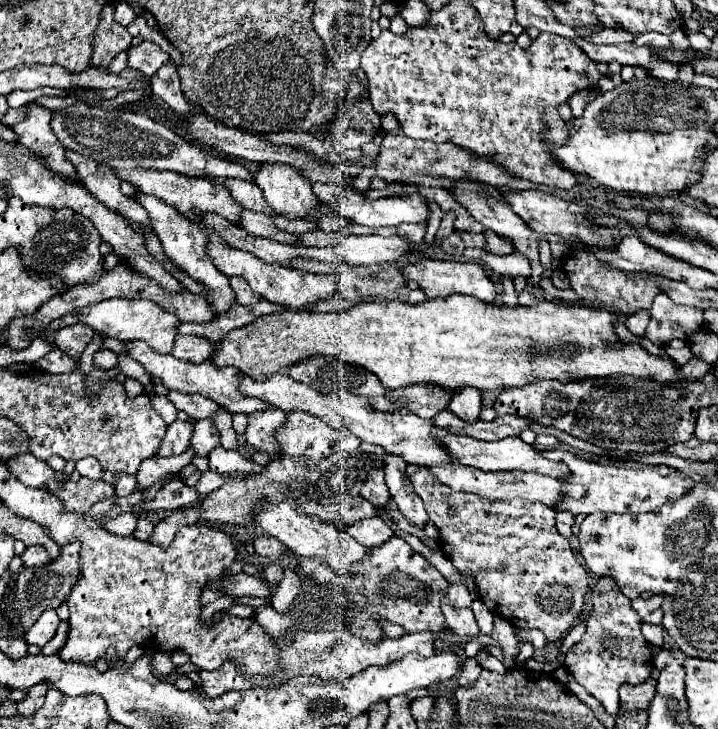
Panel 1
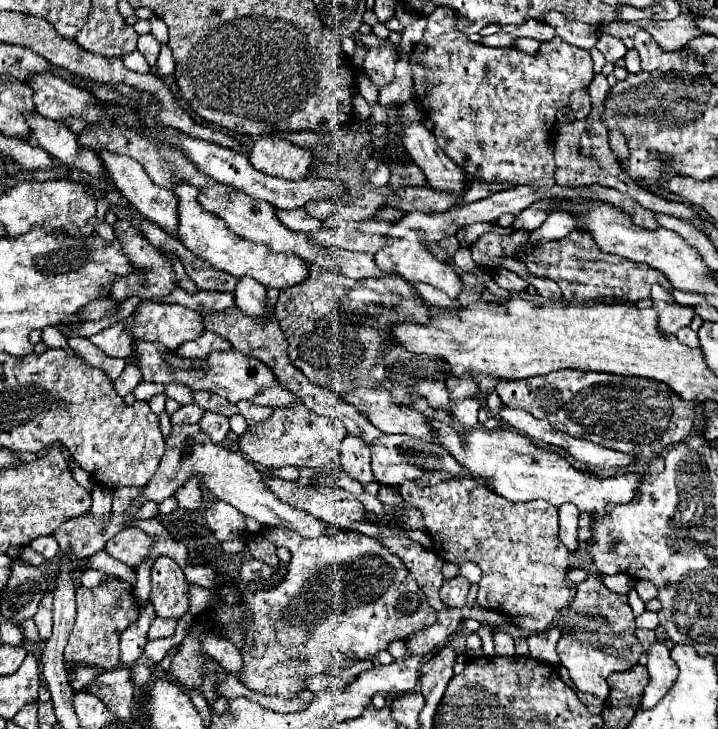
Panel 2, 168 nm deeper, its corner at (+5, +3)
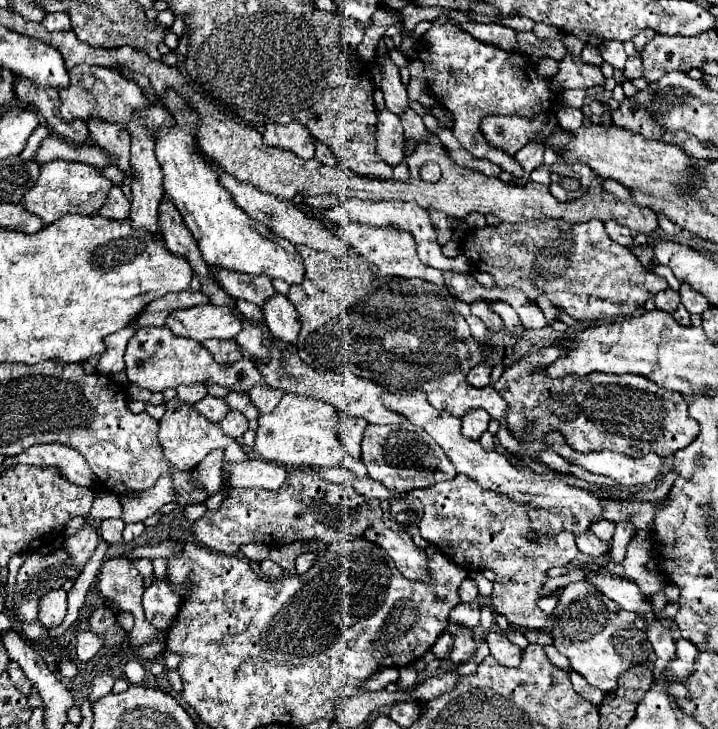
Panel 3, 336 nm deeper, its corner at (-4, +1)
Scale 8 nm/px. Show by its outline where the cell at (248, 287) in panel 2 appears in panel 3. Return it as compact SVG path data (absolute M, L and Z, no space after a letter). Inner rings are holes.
M276 293L276 297L272 297L272 301L262 307L262 313L266 319L266 327L274 339L296 345L300 333L300 317L294 305L284 295Z

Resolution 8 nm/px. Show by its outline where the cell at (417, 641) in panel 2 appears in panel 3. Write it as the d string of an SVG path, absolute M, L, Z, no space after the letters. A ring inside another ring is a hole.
M472 601L472 603L460 603L456 609L452 609L452 617L450 623L454 625L466 625L470 629L480 625L480 601Z

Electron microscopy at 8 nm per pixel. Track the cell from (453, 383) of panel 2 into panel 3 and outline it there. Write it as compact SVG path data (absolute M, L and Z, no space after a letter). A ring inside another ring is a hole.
M480 363L469 371L466 380L470 381L474 387L486 387L490 385L491 371L492 367L488 363Z

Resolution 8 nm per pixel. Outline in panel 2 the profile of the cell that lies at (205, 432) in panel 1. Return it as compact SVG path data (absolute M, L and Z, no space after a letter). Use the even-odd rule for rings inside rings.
M205 411L203 419L199 421L199 427L201 427L203 433L207 433L209 439L217 445L217 443L221 443L221 441L227 437L227 433L229 433L229 419L227 419L225 415Z

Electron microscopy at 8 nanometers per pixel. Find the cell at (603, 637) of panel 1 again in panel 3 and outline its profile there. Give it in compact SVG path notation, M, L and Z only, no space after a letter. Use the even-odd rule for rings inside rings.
M570 583L558 595L558 605L552 613L552 641L558 653L566 655L570 667L580 673L590 685L604 693L616 689L616 679L626 669L640 665L652 653L646 633L636 629L636 615L624 611L614 601L608 601L600 591L582 593L580 583Z

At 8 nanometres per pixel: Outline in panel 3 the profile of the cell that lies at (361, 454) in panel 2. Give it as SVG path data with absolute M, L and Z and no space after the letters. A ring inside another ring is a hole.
M338 411L340 423L338 423L338 439L344 451L356 459L360 459L360 441L364 433L364 425L368 425L362 417L354 417L350 413Z

